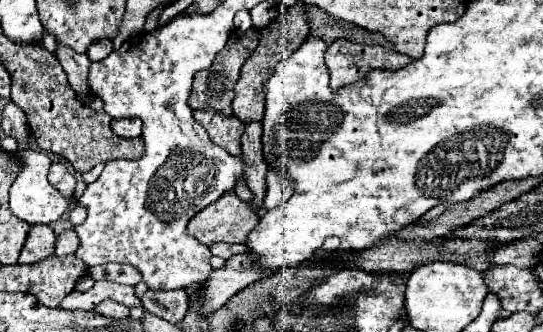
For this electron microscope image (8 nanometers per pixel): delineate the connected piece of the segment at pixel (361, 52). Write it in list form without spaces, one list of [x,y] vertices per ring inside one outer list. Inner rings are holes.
[[[336,39],[326,49],[332,89],[362,79],[370,69],[400,69],[410,61],[408,55],[382,45],[364,45],[346,39]]]

